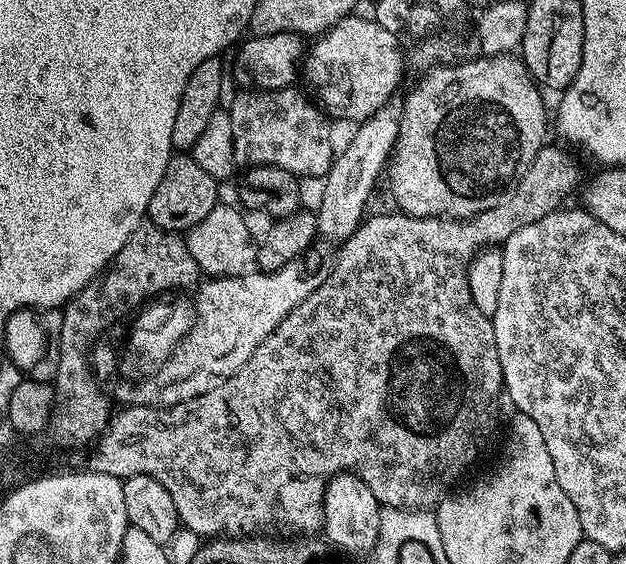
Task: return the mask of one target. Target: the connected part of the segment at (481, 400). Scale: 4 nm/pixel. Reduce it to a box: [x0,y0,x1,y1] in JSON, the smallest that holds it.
[89,144,578,540]

